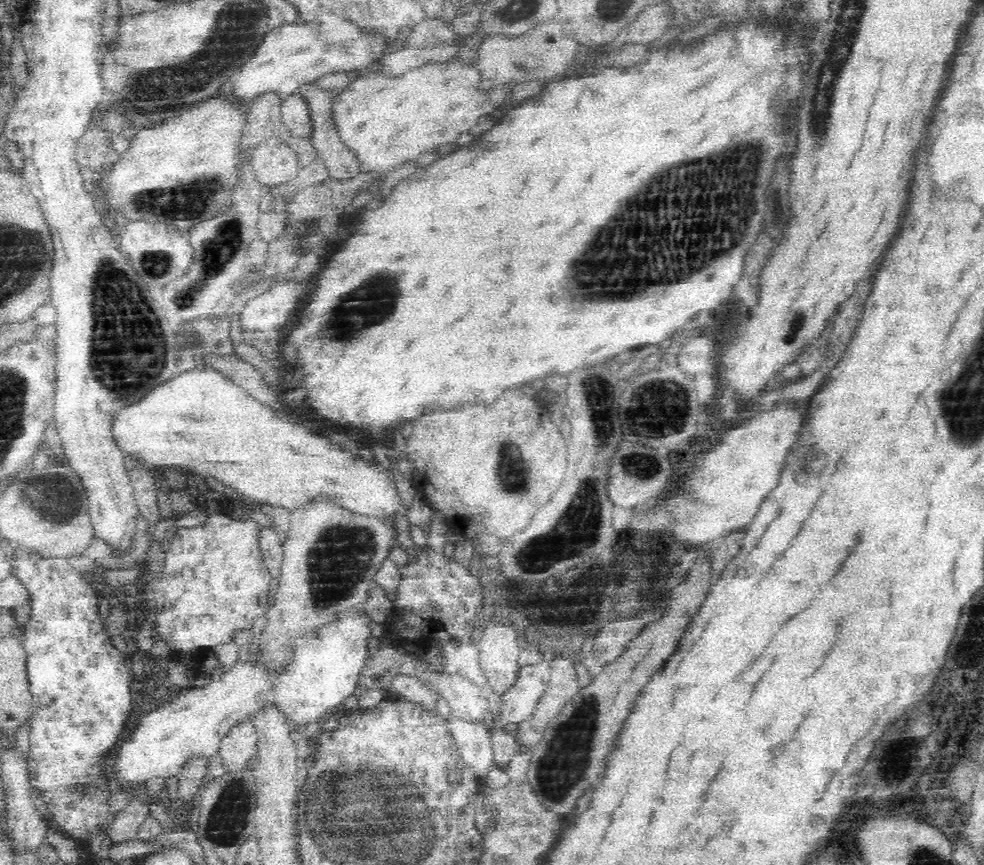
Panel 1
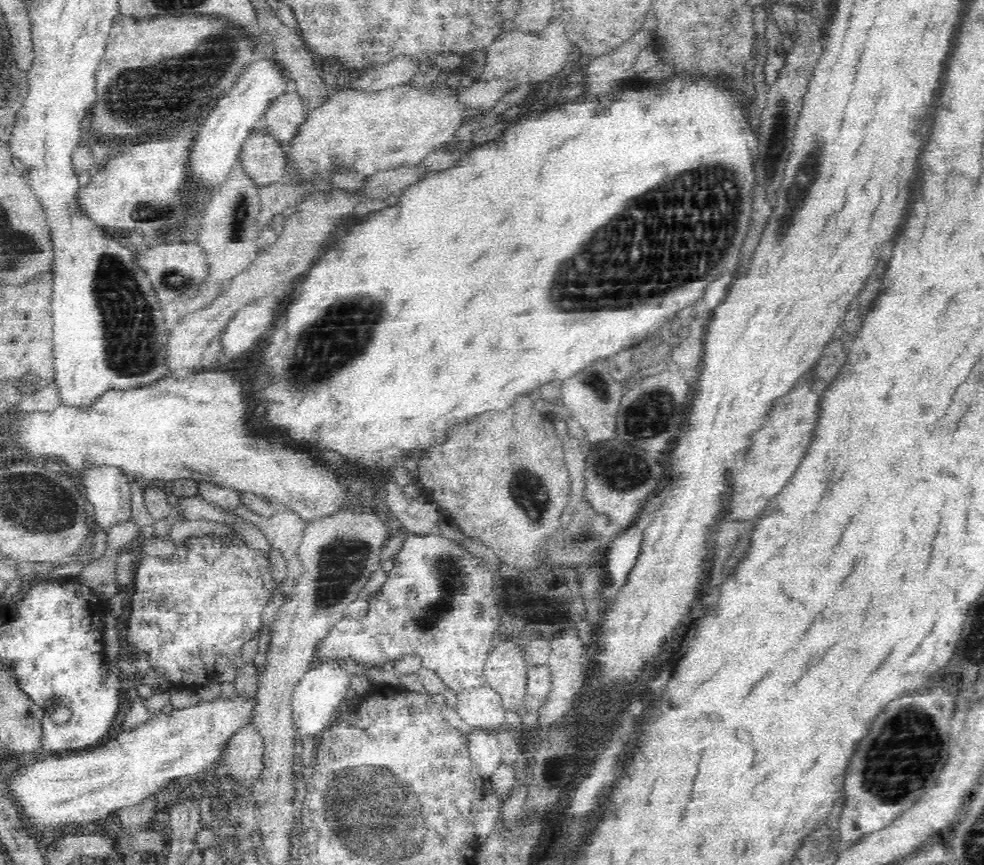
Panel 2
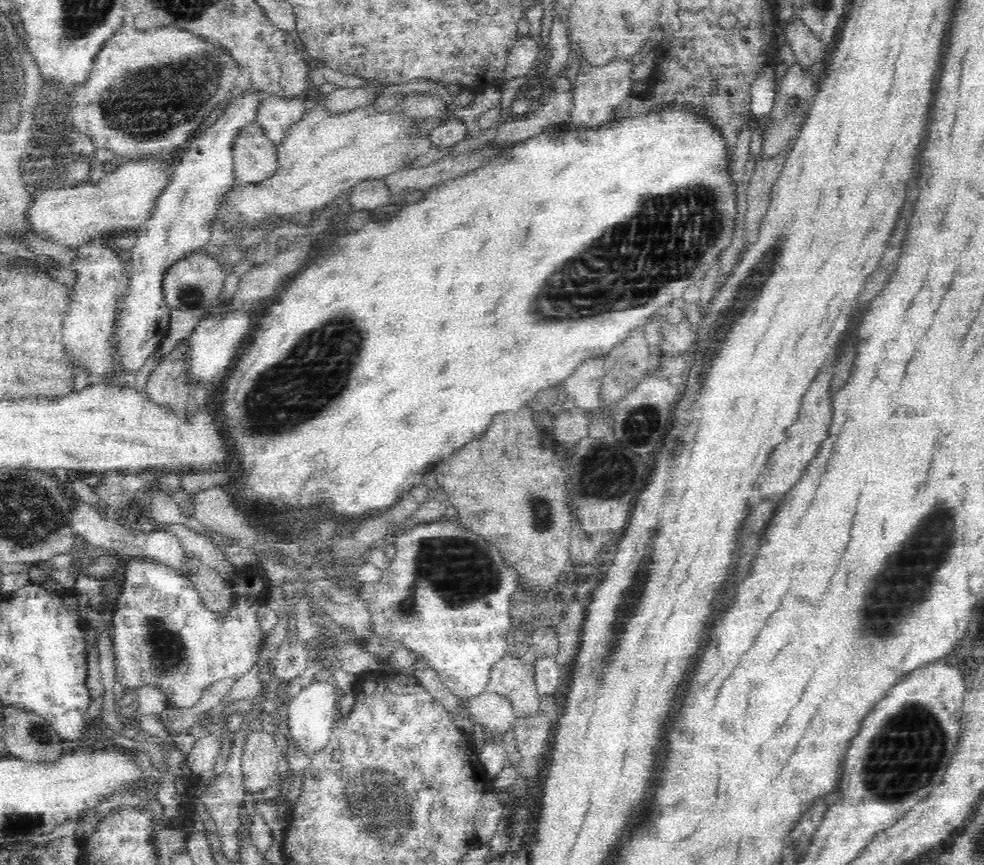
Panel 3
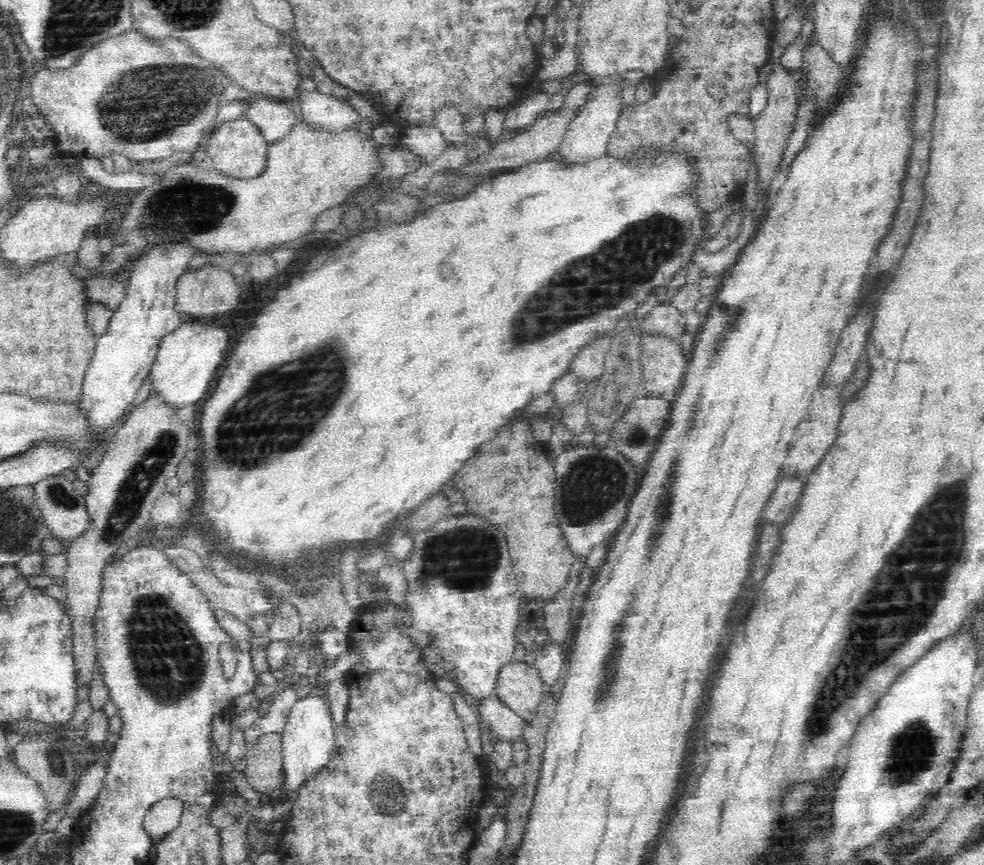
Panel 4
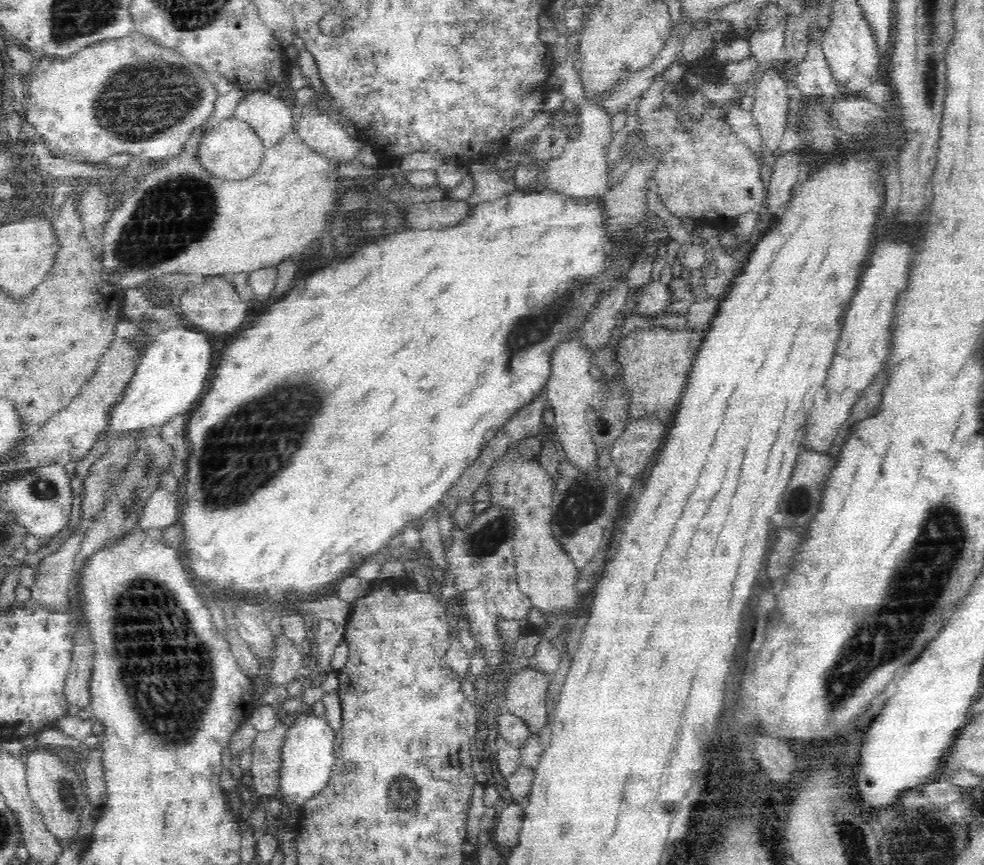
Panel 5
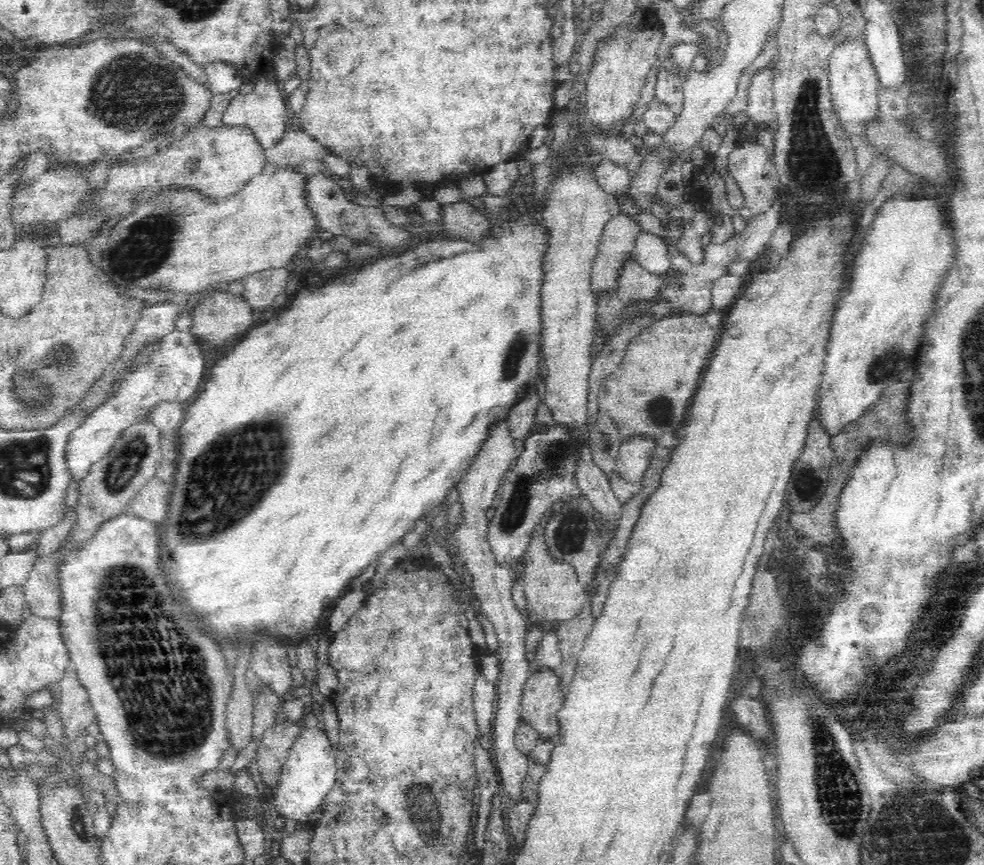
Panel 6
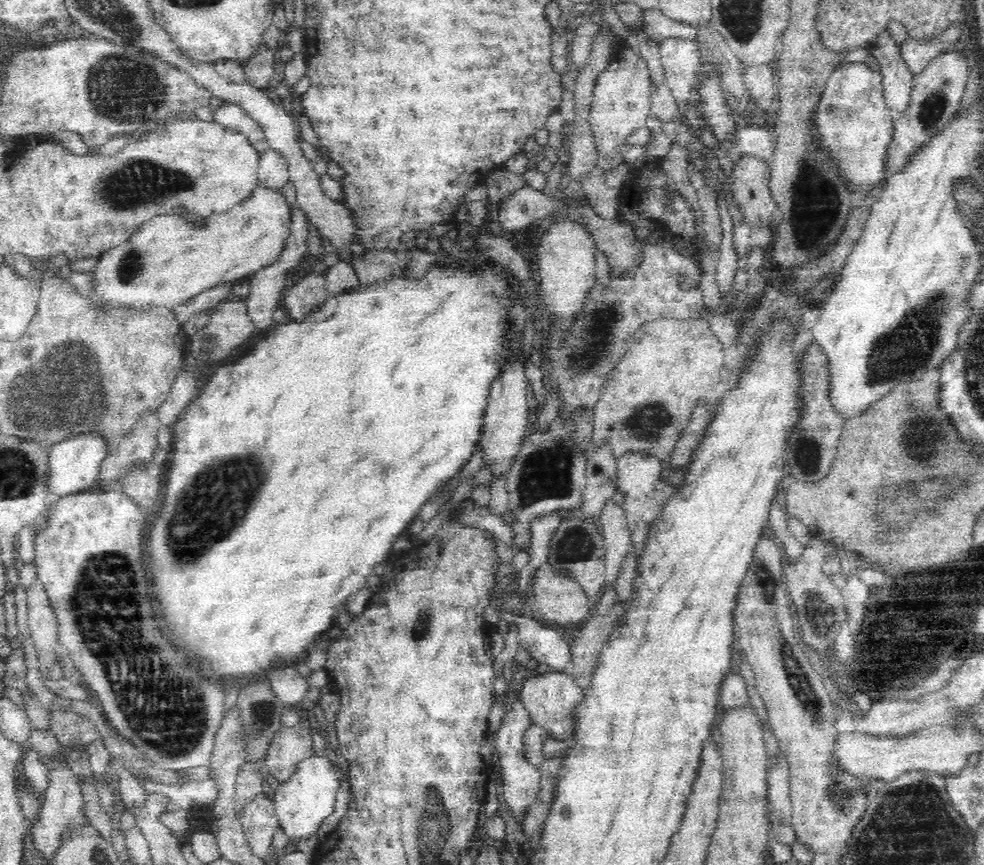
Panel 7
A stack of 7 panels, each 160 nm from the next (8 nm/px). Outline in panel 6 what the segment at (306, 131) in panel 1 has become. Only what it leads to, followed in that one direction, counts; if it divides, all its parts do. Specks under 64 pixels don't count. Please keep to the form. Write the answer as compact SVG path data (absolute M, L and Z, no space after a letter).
M267 77L254 83L254 90L249 94L238 94L231 99L227 108L223 112L222 123L224 125L246 124L256 135L258 142L265 148L276 146L284 134L286 134L286 126L288 126L288 114L290 107L288 106L287 97L277 87L274 80Z

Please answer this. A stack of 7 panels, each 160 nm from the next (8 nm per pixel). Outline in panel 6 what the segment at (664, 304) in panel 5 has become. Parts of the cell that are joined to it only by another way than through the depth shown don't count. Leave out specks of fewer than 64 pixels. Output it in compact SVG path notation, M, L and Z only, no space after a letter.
M633 259L625 265L618 280L617 292L625 304L632 302L652 302L661 294L662 276L647 272Z

